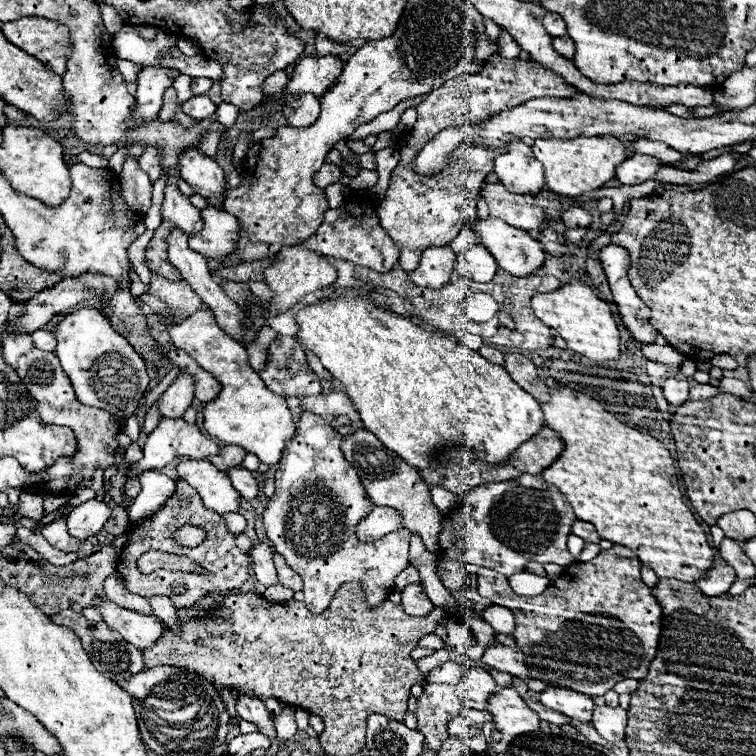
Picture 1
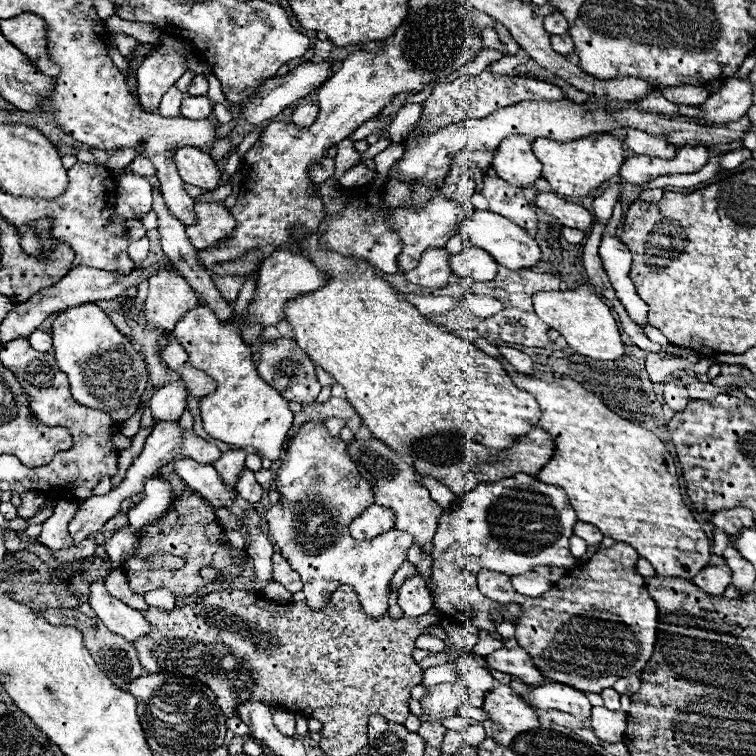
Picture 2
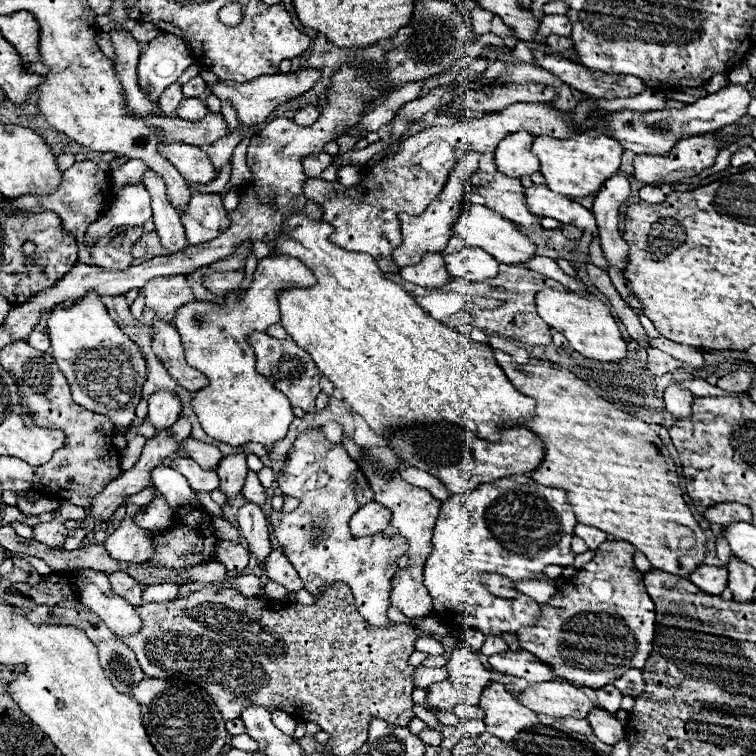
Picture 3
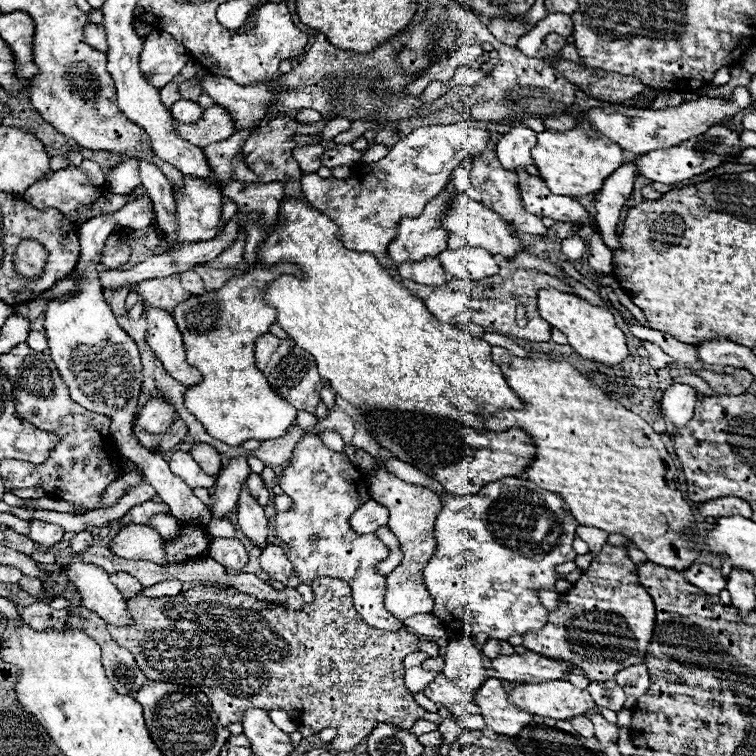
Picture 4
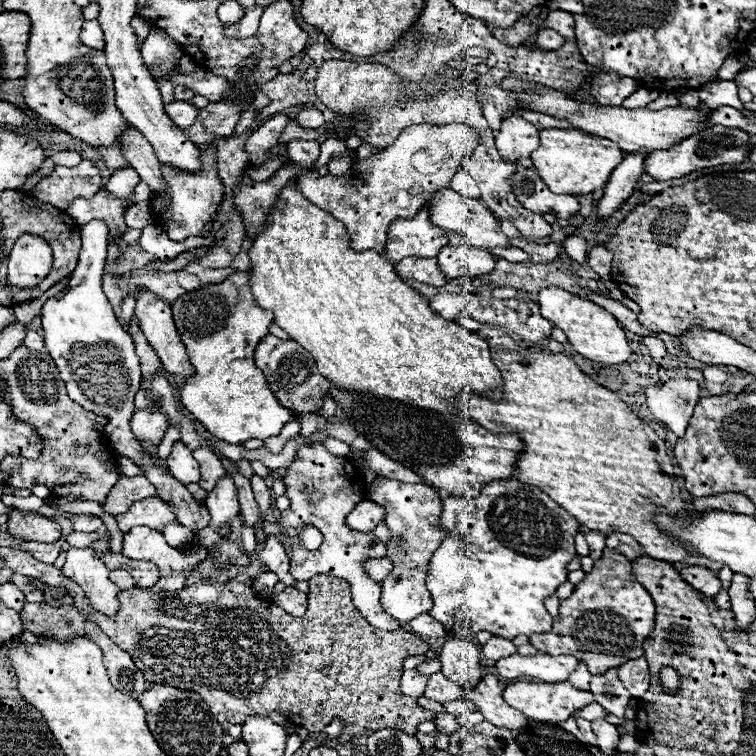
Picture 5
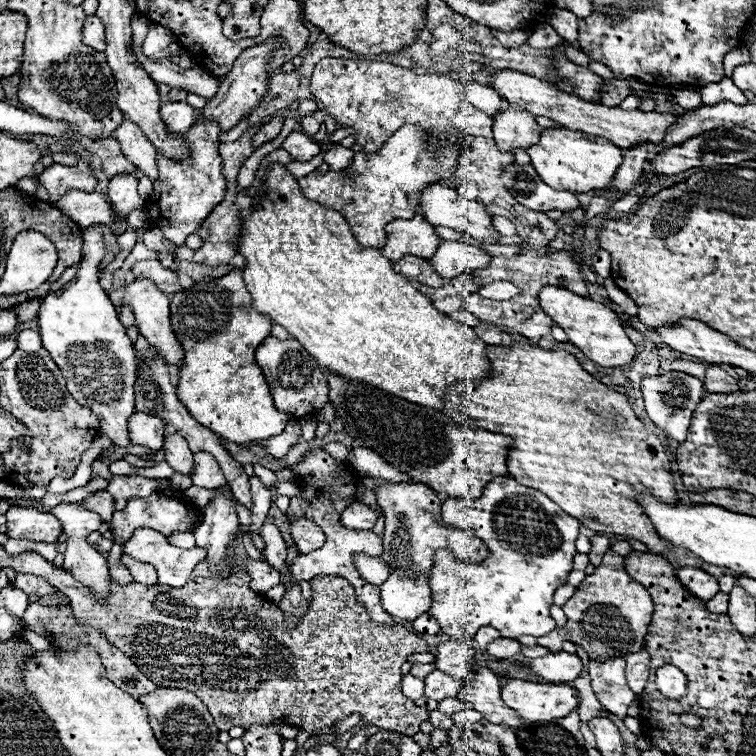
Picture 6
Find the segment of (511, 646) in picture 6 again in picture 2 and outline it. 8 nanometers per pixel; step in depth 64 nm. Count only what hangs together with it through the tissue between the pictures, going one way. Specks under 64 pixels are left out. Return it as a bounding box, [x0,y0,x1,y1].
[472,630,504,656]

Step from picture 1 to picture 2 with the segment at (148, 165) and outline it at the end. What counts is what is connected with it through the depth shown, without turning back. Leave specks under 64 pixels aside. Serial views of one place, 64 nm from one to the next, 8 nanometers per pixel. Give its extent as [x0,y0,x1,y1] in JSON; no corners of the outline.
[128,156,154,176]

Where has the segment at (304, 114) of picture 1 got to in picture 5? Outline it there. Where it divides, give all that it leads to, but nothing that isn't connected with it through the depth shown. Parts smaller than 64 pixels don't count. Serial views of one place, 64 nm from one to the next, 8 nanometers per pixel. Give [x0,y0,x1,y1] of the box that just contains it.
[296,108,324,130]

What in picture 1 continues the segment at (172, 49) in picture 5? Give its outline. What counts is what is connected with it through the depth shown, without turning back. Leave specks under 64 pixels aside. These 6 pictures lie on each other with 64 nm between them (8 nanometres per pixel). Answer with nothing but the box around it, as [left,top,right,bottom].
[134,66,172,122]

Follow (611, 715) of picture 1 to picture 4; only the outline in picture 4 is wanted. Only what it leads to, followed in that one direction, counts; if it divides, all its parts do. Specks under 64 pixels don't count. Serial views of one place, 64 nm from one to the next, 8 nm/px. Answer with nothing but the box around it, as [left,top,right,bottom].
[590,714,619,747]

